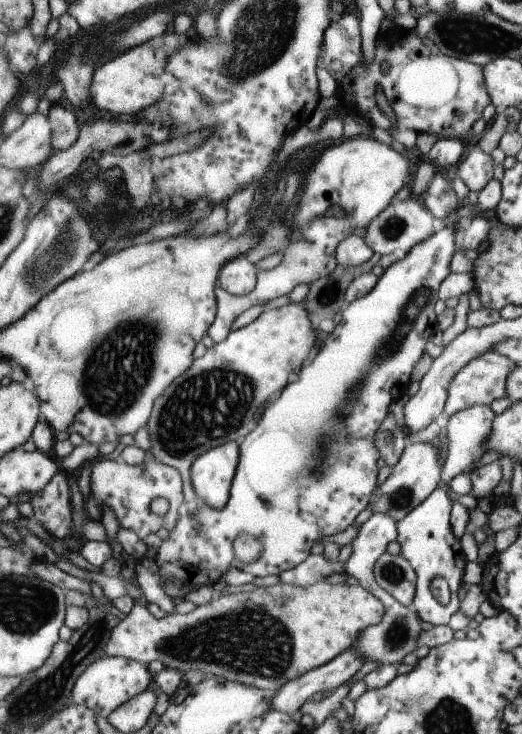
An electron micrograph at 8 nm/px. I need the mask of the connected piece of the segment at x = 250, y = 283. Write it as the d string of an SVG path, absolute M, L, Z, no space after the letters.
M245 255L234 257L219 270L216 286L233 295L245 295L254 290L257 269Z

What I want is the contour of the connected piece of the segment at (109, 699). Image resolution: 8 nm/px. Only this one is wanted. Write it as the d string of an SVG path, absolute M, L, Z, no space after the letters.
M101 657L95 660L78 676L71 692L72 702L102 714L104 718L114 712L121 704L142 694L150 686L152 674L148 666L123 657Z

